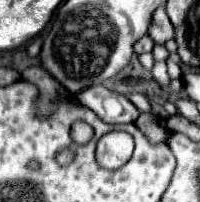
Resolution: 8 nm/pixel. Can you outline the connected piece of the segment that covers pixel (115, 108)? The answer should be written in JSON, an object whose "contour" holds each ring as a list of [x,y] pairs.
{"contour":[[[90,86],[84,92],[76,94],[76,98],[86,108],[94,110],[100,120],[110,124],[130,124],[140,116],[136,106],[126,96],[112,92],[106,86]]]}

